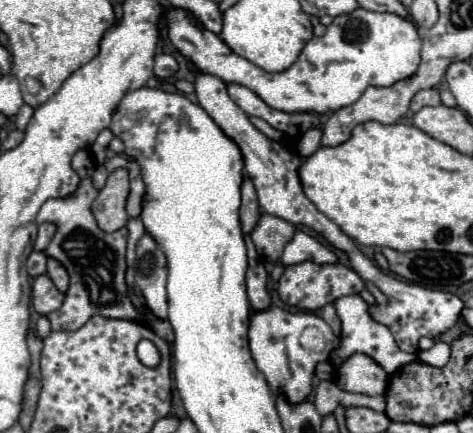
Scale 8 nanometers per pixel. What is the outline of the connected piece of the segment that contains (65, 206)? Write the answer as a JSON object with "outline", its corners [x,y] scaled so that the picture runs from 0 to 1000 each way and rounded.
{"outline":[[[165,346],[152,365],[152,388],[165,406],[173,406],[169,416],[169,434],[161,439],[156,453],[148,457],[110,457],[110,462],[97,462],[76,499],[76,513],[118,513],[123,531],[118,531],[118,545],[114,554],[106,559],[106,568],[93,577],[97,591],[123,600],[148,633],[148,665],[140,674],[140,688],[135,688],[135,702],[106,721],[101,725],[101,739],[110,748],[110,762],[165,762],[173,758],[190,730],[220,730],[220,734],[258,734],[258,739],[283,739],[283,744],[304,744],[313,748],[338,781],[347,781],[351,790],[368,790],[368,767],[364,767],[364,753],[355,739],[342,739],[334,730],[326,730],[317,721],[317,711],[304,711],[304,721],[292,716],[292,707],[279,697],[279,688],[271,684],[271,656],[266,656],[266,554],[271,554],[271,531],[258,527],[258,531],[245,531],[237,540],[224,540],[216,536],[207,522],[203,522],[203,508],[195,499],[195,485],[190,485],[190,471],[195,462],[203,457],[207,439],[195,430],[195,402],[203,393],[203,374],[195,365],[195,356],[186,346]]]}

